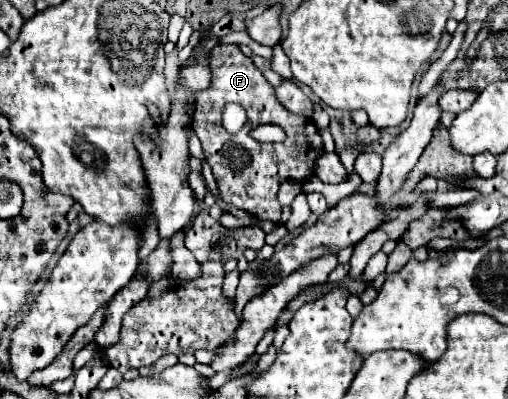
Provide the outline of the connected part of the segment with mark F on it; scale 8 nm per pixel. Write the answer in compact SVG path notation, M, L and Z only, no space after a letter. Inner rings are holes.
M219 44L217 48L213 48L211 52L211 74L213 74L213 82L211 88L207 88L205 92L197 94L197 102L195 102L195 114L193 114L193 128L195 134L199 136L201 144L203 144L203 152L207 158L207 164L213 170L213 176L217 180L219 186L219 194L225 202L257 216L257 220L269 220L269 222L279 222L281 218L281 204L277 200L277 192L279 192L279 184L281 182L305 182L313 176L315 172L315 162L317 158L323 154L323 140L321 134L317 130L317 126L313 124L311 118L301 116L301 114L291 114L287 112L277 100L275 100L275 90L273 86L265 80L265 76L261 74L261 70L251 62L251 58L247 58L235 44ZM227 102L237 102L241 104L247 114L255 114L255 118L251 122L247 122L243 126L241 132L237 134L229 134L223 126L221 126L221 112L225 108ZM259 124L279 124L285 130L285 140L281 144L259 144L255 142L249 132L259 126Z

